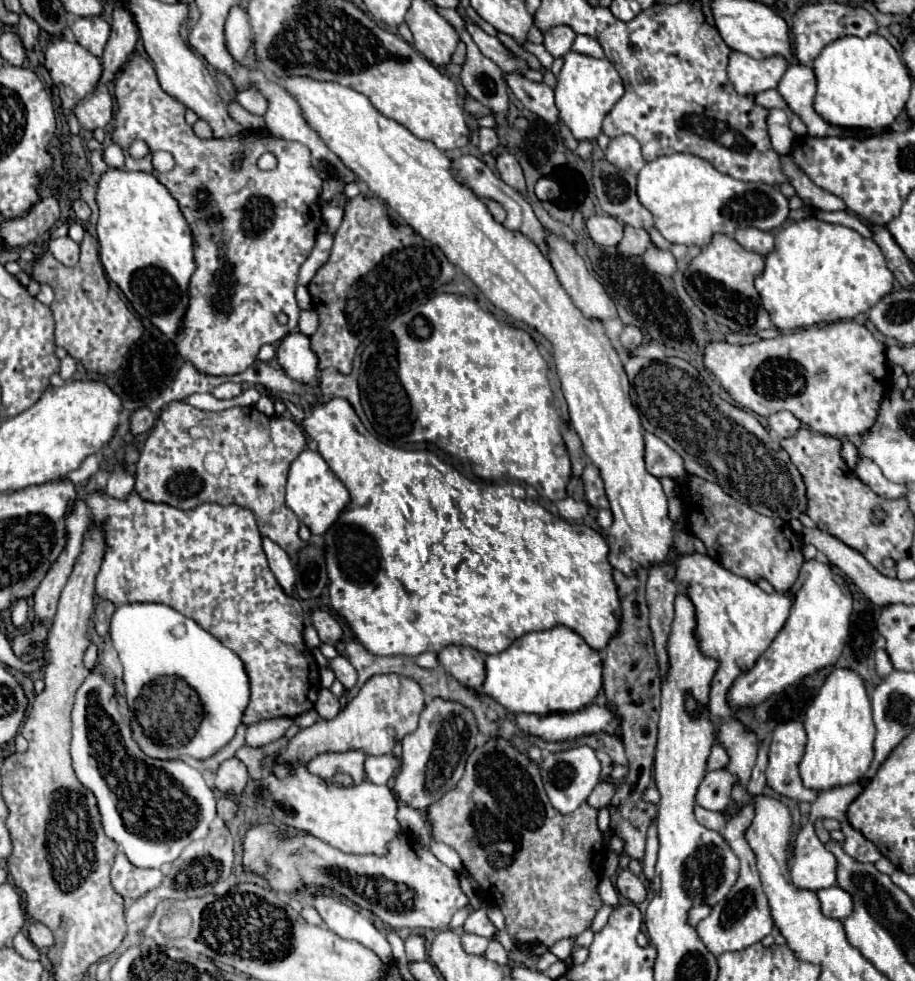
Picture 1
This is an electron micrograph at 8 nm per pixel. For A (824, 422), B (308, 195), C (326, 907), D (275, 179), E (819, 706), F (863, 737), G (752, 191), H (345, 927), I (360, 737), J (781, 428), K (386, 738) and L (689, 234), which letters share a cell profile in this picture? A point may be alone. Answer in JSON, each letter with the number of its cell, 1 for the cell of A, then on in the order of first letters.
{"A":1,"B":2,"C":3,"D":2,"E":4,"F":4,"G":5,"H":3,"I":6,"J":7,"K":6,"L":5}

